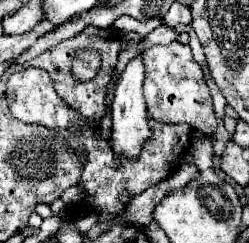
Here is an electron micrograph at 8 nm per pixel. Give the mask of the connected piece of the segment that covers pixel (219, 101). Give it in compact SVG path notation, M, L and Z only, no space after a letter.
M207 81L206 84L213 99L215 115L217 119L223 120L225 118L224 108L227 105L227 102L215 83L212 81Z

